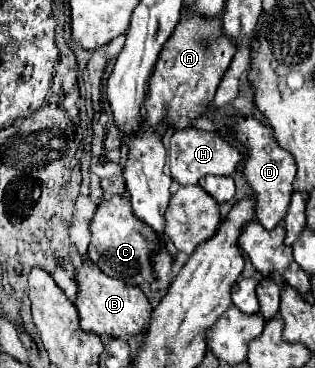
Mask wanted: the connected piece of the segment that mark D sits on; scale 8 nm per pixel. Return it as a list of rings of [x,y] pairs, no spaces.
[[[247,117],[247,119],[239,119],[233,125],[233,129],[237,133],[237,139],[249,147],[249,155],[245,159],[243,173],[247,173],[247,181],[257,197],[257,203],[255,203],[257,221],[267,231],[271,231],[285,219],[285,211],[289,211],[289,197],[293,195],[293,179],[297,173],[295,161],[287,151],[283,151],[279,147],[279,143],[275,143],[275,137],[271,135],[271,129],[265,123],[257,121],[253,117]]]

